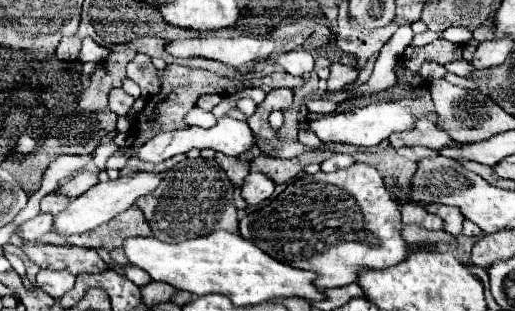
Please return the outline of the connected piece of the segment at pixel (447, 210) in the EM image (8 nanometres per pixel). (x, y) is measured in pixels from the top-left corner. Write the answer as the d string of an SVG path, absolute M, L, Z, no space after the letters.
M426 203L424 209L428 213L436 213L444 219L444 231L452 233L452 235L460 235L462 233L462 211L458 207L448 207L448 205L434 205L434 203Z

